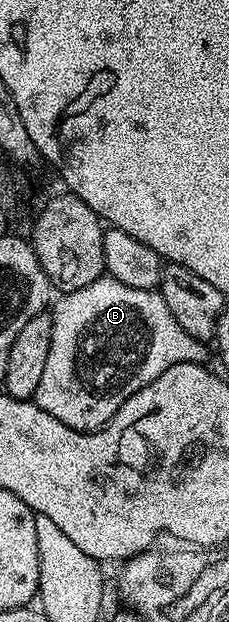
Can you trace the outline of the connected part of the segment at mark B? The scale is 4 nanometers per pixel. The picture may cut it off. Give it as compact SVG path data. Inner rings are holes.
M103 277L92 281L92 285L84 285L84 289L65 292L61 298L52 307L52 349L48 349L48 361L40 385L36 385L33 402L72 429L85 431L103 427L132 393L160 377L164 369L177 363L205 360L207 344L188 337L188 333L180 329L176 317L172 317L172 309L168 309L157 290L132 289L132 285L124 285L124 281Z

